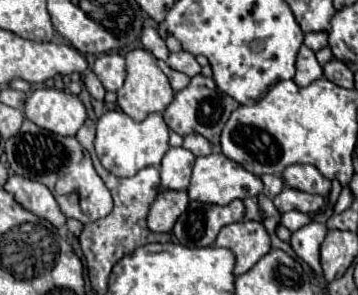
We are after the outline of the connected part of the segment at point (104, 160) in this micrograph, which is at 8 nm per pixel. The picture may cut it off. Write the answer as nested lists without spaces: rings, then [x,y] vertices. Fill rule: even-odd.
[[[107,111],[97,119],[97,135],[95,135],[95,151],[101,165],[117,175],[117,177],[133,177],[143,167],[159,167],[161,157],[169,149],[169,127],[165,125],[159,113],[149,115],[141,123],[133,121],[123,111]]]

